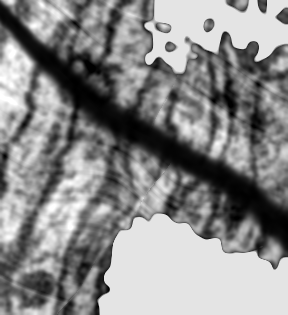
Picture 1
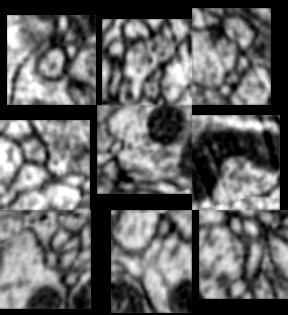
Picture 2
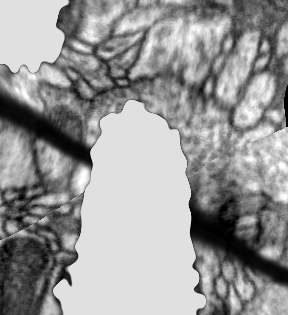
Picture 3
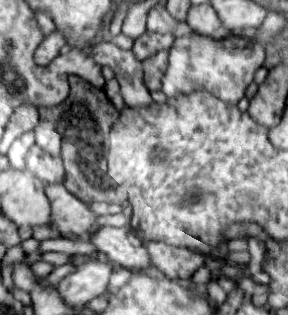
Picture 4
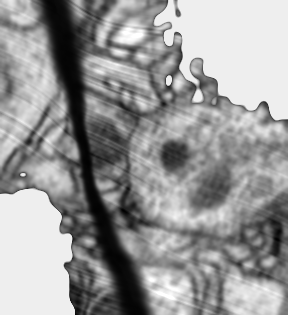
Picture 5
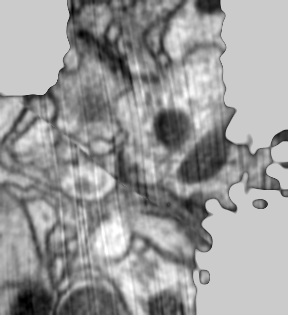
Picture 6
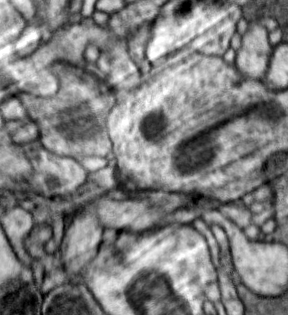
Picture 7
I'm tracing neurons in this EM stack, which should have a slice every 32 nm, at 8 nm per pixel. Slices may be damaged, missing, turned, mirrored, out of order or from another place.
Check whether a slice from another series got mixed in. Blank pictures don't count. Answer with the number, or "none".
1

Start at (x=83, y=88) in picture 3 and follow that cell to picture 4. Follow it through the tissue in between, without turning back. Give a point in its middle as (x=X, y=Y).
(x=112, y=87)

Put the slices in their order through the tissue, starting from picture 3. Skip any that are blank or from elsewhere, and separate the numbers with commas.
3, 4, 5, 7, 6, 2

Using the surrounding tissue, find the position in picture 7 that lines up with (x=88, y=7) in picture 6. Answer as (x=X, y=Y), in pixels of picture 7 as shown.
(x=59, y=34)

